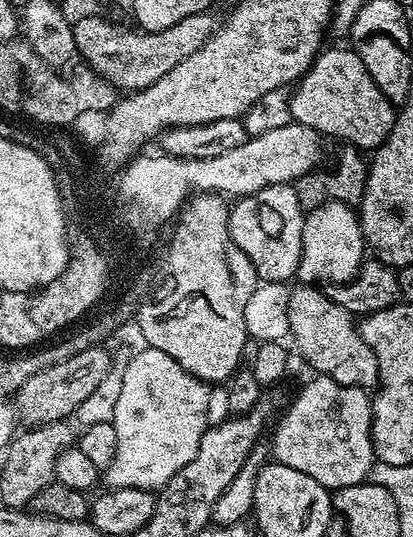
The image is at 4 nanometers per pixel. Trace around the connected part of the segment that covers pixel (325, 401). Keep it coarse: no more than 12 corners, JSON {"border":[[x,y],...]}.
{"border":[[323,374],[295,396],[273,461],[331,492],[376,464],[371,395]]}

